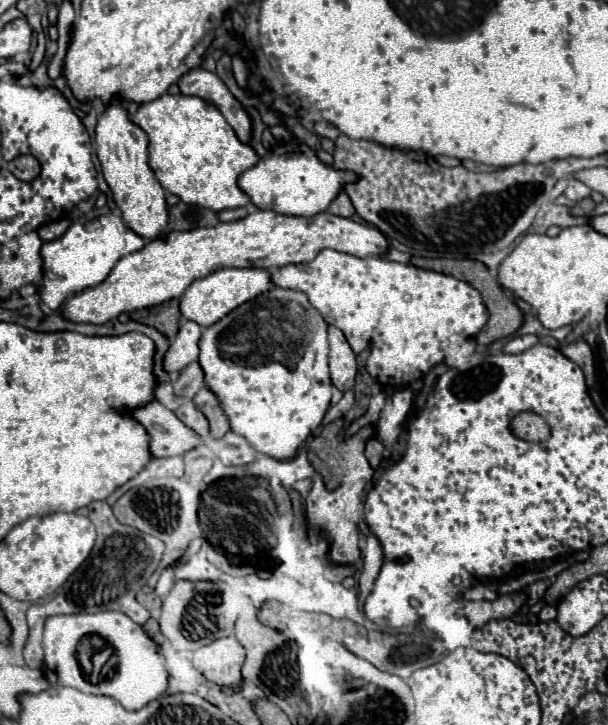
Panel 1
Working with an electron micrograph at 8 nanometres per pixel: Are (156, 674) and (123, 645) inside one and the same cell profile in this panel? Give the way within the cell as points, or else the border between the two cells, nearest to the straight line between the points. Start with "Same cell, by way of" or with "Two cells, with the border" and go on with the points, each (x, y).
Same cell, by way of (138, 663)

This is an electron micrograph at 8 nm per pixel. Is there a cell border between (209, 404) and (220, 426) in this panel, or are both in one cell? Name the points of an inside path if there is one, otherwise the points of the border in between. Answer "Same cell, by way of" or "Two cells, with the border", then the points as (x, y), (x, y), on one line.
Same cell, by way of (214, 415)

